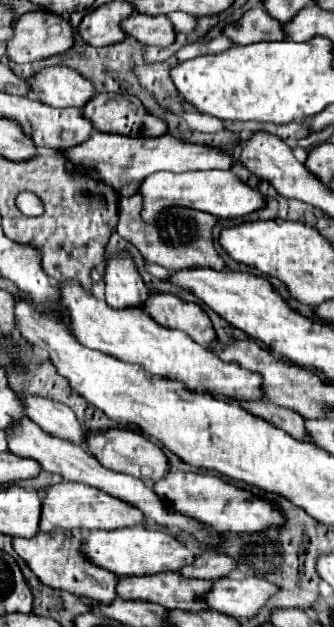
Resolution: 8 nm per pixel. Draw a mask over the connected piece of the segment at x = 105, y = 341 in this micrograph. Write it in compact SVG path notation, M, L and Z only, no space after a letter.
M66 281L60 285L60 295L64 307L70 311L72 335L86 347L104 351L118 357L120 361L144 367L148 373L160 375L164 379L180 379L188 389L198 387L214 397L224 397L226 401L268 401L264 389L260 387L260 375L238 367L236 363L224 363L208 347L194 343L186 333L176 329L160 327L142 309L112 309L106 301L96 299L92 293L84 291L78 281Z

